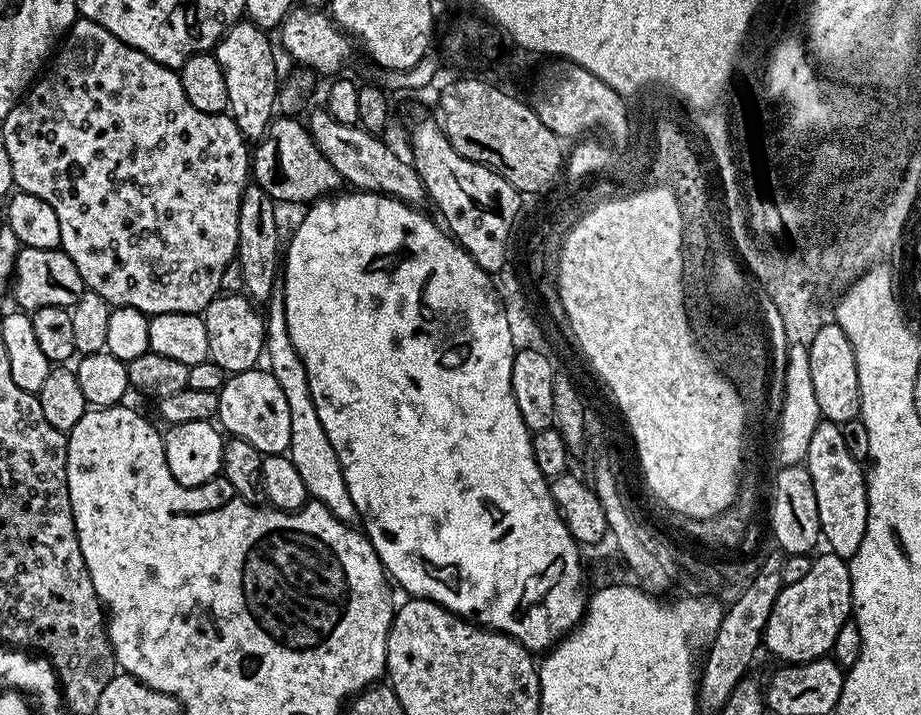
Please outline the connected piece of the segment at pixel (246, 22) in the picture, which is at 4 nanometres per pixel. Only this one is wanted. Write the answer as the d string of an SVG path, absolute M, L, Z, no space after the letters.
M241 18L236 21L235 24L229 26L228 29L224 31L224 37L216 43L214 49L214 55L218 63L222 66L222 74L226 74L226 94L228 95L228 112L234 123L238 126L238 130L243 134L245 141L248 142L259 142L263 136L268 132L268 127L272 125L272 121L278 112L278 83L276 84L276 52L277 49L274 47L272 49L272 44L268 41L269 33L257 26L257 24L252 23L251 20L247 18Z

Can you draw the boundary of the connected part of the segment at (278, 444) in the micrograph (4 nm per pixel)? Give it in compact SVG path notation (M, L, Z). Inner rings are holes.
M257 366L245 372L231 373L225 379L224 386L219 393L216 416L219 427L229 437L237 436L250 442L250 446L254 446L264 456L278 456L287 453L290 446L290 406L286 403L286 393L282 390L282 386L278 386L278 378L274 378L272 372Z

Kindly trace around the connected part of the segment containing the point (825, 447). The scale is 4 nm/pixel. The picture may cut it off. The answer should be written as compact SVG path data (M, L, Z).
M821 419L810 437L806 467L814 482L814 498L818 498L818 518L823 543L836 555L850 558L862 546L868 521L868 482L861 461L850 455L842 442L840 425Z

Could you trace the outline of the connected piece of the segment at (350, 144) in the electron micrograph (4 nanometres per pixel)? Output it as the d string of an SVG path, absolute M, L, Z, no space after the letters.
M321 110L313 114L309 120L306 120L306 127L312 133L314 142L318 146L318 150L322 150L322 154L326 154L326 158L330 158L330 166L334 166L334 170L338 170L341 181L348 180L353 189L364 192L383 192L385 196L393 196L396 200L401 200L413 206L423 205L426 200L426 191L422 178L416 173L415 163L403 160L394 149L379 136L371 136L371 134L361 128L359 124L343 124L332 117L332 113L327 110Z

